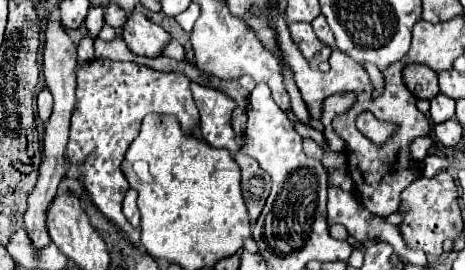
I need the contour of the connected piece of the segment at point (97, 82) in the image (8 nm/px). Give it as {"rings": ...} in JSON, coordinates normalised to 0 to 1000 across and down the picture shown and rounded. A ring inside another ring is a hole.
{"rings":[[[202,219],[163,263],[163,404],[146,515],[146,589],[159,619],[146,626],[142,656],[176,656],[181,693],[206,767],[249,833],[271,878],[301,915],[301,870],[284,870],[288,848],[262,796],[262,737],[280,700],[262,641],[262,596],[301,485],[301,456],[318,419],[374,426],[400,500],[413,500],[430,456],[426,396],[413,367],[409,293],[387,270],[353,270],[323,256],[301,233],[262,233],[237,219]]]}

